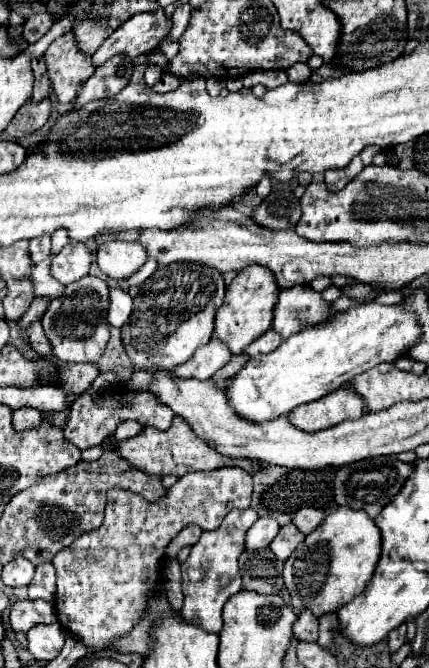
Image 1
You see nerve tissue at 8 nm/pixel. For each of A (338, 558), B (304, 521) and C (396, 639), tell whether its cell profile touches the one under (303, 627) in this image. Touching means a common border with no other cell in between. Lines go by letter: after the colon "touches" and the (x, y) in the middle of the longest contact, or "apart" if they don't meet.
A: touches (309, 610)
B: apart
C: apart

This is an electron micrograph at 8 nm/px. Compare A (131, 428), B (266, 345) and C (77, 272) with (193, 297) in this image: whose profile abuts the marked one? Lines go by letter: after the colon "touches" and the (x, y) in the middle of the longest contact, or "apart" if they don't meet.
A: apart
B: apart
C: apart

